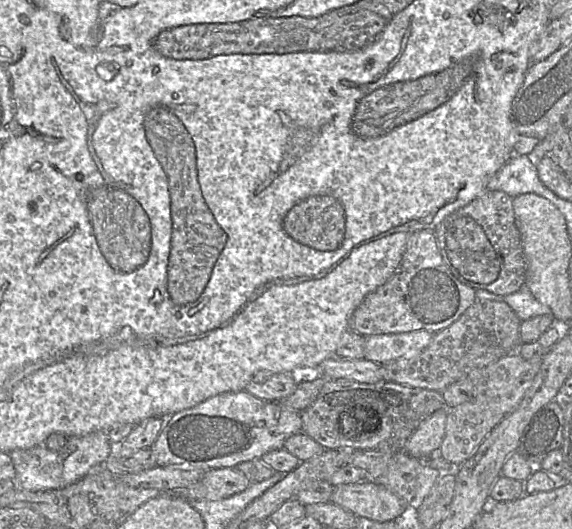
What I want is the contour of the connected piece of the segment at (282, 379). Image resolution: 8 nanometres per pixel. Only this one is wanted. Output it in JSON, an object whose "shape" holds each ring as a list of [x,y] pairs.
{"shape":[[[260,371],[246,386],[253,396],[269,402],[281,402],[294,393],[297,383],[287,373]]]}

